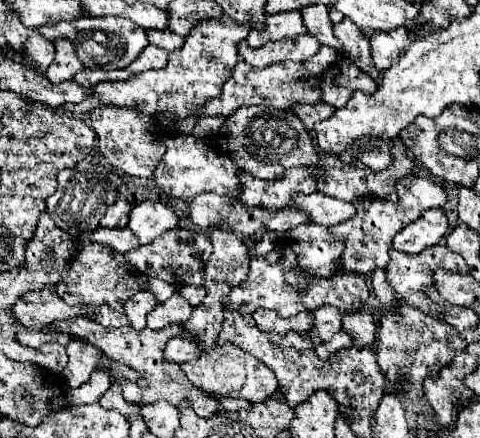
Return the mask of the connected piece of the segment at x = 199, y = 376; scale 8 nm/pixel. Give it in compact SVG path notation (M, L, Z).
M216 345L202 357L181 363L180 367L194 385L198 385L204 391L218 393L224 397L244 397L250 403L262 403L262 401L274 397L274 393L278 391L278 381L276 381L274 373L270 369L266 369L266 365L262 361L250 357L236 345L222 345L222 347Z

